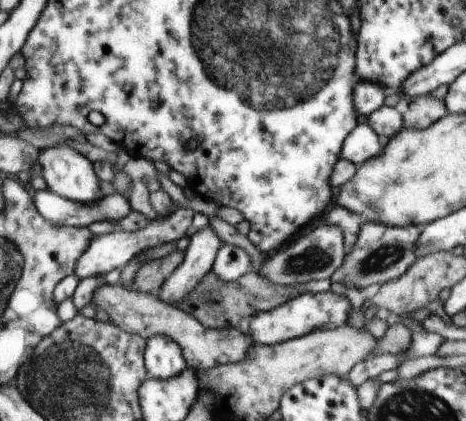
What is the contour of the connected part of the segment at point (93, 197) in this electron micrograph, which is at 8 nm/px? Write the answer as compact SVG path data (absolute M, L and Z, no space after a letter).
M69 144L57 145L43 149L38 158L44 178L49 190L83 204L99 203L105 199L101 192L101 182L97 174L96 164L89 160L82 152L74 149Z

